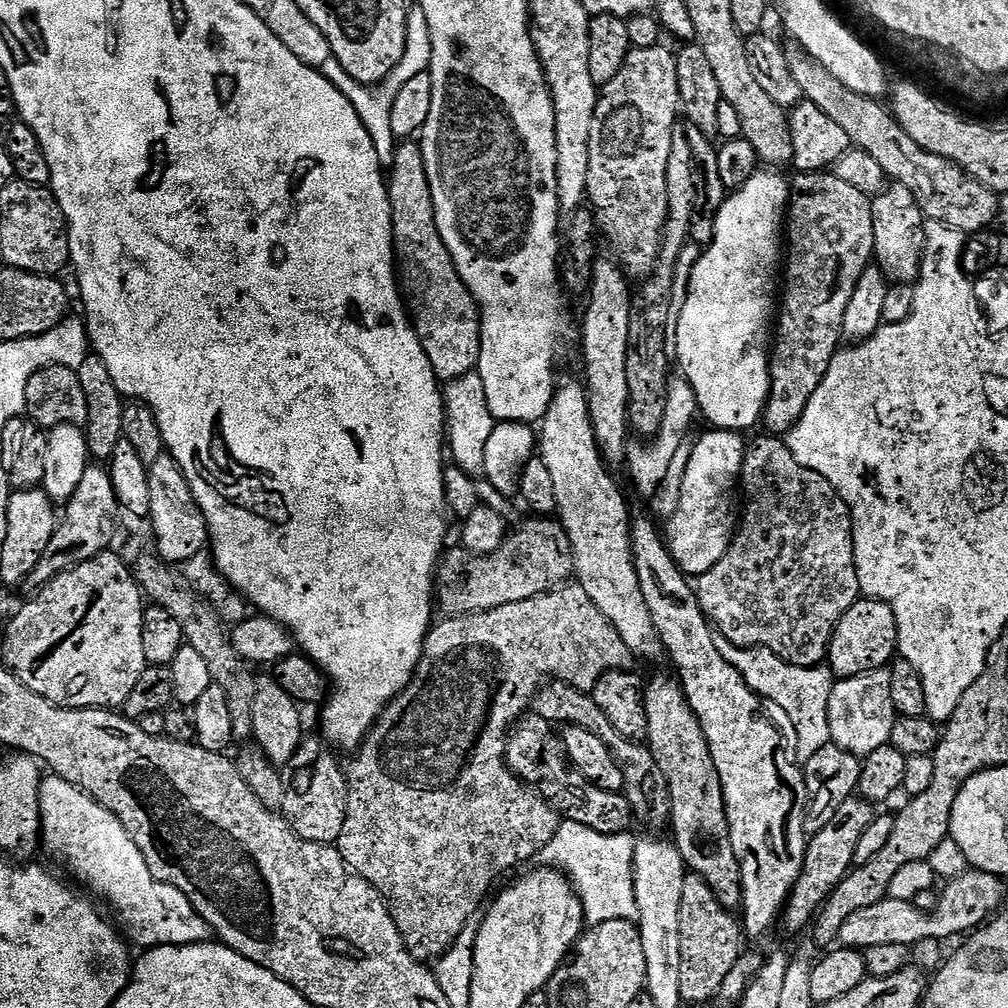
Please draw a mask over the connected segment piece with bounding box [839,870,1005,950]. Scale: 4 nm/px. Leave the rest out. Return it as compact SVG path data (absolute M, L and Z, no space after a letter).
M966 870L961 876L949 879L945 884L948 885L945 886L944 893L939 893L936 907L931 911L916 907L911 900L885 898L874 902L874 906L866 906L866 910L858 910L858 914L850 914L850 918L842 922L839 943L846 948L863 950L893 942L911 946L931 936L944 942L947 941L947 936L963 937L979 929L1001 907L999 904L1004 900L1005 881L990 872Z

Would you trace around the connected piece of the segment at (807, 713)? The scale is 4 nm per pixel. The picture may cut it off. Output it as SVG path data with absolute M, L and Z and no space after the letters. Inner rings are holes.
M713 631L714 646L718 646L718 654L742 674L742 678L752 687L757 694L765 696L770 702L782 706L782 710L788 712L792 720L792 732L796 736L796 748L794 756L797 761L806 762L822 750L832 738L830 734L830 722L826 709L830 706L830 694L834 677L827 667L817 666L815 668L803 668L788 664L781 656L776 656L766 648L739 648L736 644L731 644L721 632ZM807 692L812 692L813 708L808 708L804 700L796 700L799 696L804 696Z

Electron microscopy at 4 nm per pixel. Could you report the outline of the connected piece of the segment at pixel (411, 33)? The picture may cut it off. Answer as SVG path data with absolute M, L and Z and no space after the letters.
M419 6L413 7L408 14L408 33L406 34L406 46L398 66L390 70L390 74L379 85L378 90L360 90L357 96L351 97L351 102L356 107L356 112L362 118L366 130L376 147L376 153L380 159L381 165L388 166L392 162L392 153L398 147L398 141L390 130L390 110L392 109L392 100L410 82L410 78L418 78L418 74L428 71L432 61L432 47L430 46L430 28L426 26L426 16L422 14Z

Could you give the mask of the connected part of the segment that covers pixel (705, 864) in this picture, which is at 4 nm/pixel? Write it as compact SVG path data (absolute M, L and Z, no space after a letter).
M656 676L652 681L649 679L644 690L644 701L648 723L646 745L669 784L672 803L670 832L673 832L671 835L676 849L680 851L685 865L704 879L706 886L714 892L714 898L718 898L724 908L739 909L744 902L740 867L728 829L722 778L718 778L718 766L714 766L702 726L684 697L684 689L673 677L672 680L668 676Z

